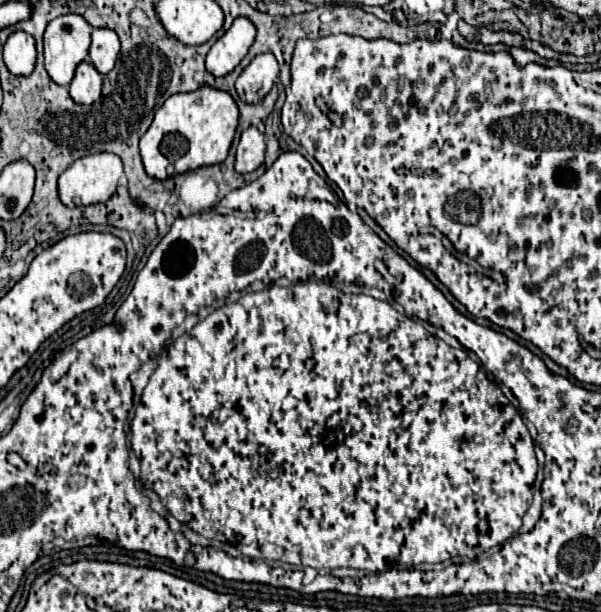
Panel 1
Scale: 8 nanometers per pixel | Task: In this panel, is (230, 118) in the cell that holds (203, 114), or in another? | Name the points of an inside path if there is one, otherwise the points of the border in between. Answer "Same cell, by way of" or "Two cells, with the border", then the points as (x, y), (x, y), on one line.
Same cell, by way of (217, 114)

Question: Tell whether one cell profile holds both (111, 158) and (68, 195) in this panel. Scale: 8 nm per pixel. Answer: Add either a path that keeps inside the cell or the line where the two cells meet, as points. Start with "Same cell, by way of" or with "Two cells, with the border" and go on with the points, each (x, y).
Same cell, by way of (87, 175)

